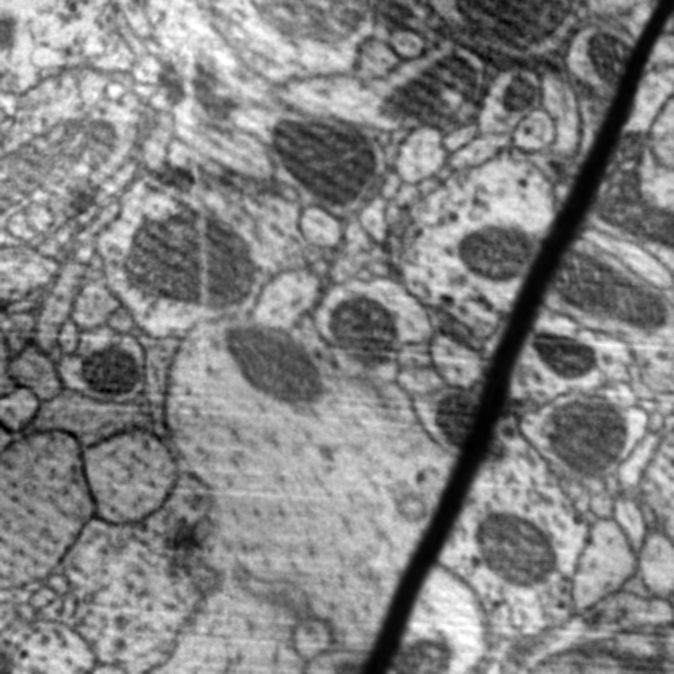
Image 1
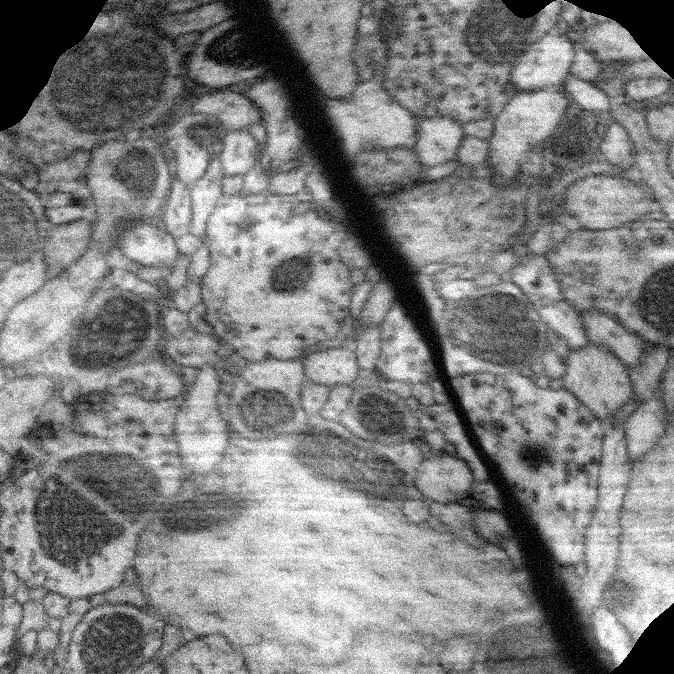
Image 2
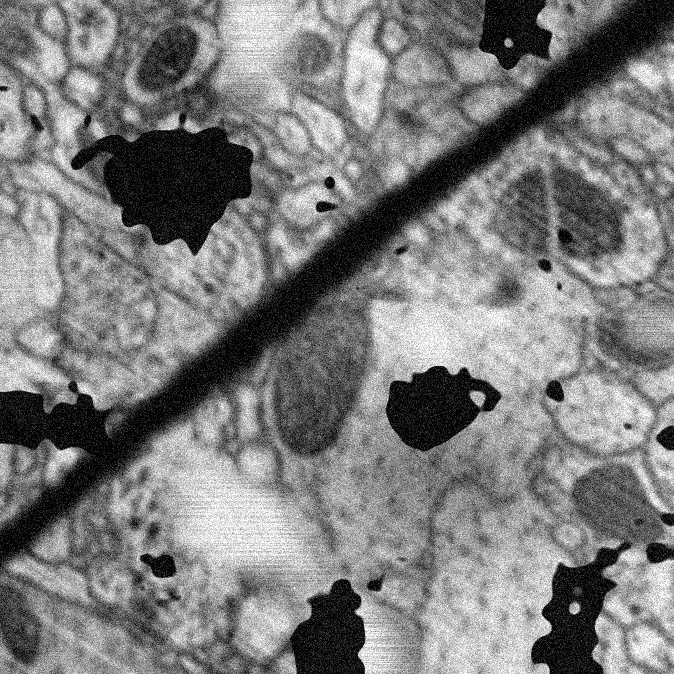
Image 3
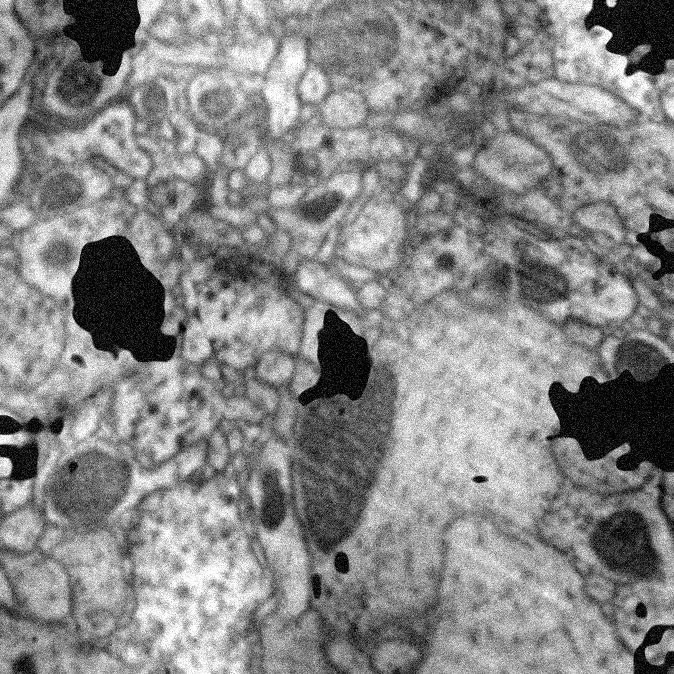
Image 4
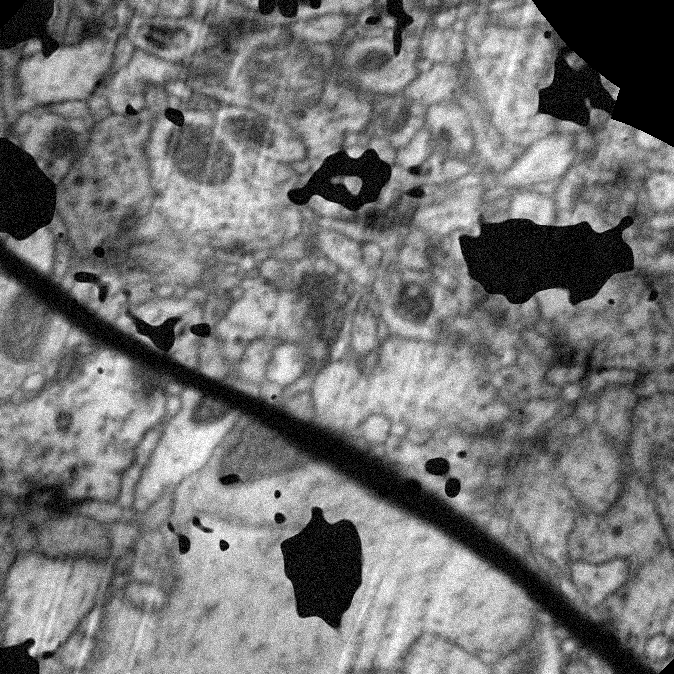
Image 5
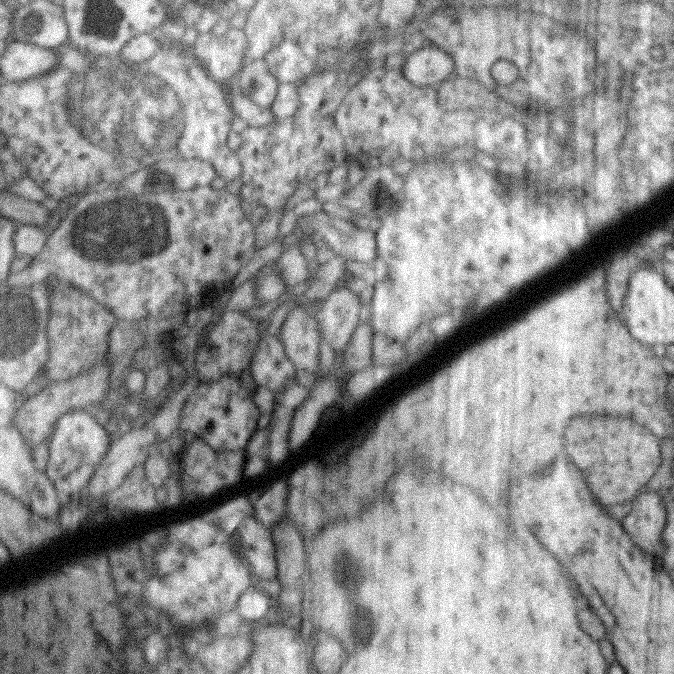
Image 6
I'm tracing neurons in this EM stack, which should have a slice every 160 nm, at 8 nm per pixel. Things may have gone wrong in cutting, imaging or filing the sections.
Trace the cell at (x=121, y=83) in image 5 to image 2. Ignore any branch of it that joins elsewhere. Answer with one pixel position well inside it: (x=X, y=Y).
(x=442, y=139)

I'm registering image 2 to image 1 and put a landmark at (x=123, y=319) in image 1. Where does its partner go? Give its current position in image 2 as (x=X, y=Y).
(x=88, y=601)

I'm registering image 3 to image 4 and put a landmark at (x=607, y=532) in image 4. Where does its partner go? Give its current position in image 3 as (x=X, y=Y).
(x=596, y=480)

